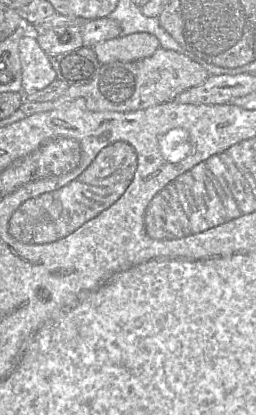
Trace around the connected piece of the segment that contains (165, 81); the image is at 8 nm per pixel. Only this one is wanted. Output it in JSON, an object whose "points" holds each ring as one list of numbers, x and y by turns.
{"points":[[160,47,150,57,131,62,115,61,103,64,90,83,84,85,71,85,63,95,53,101,24,101,20,108,27,116,30,116,36,113,58,109,65,104,69,104,76,99,82,98,85,100,87,108,91,111,132,112,173,101,184,91,203,84,209,76,207,70,198,62,192,60,188,55]]}

